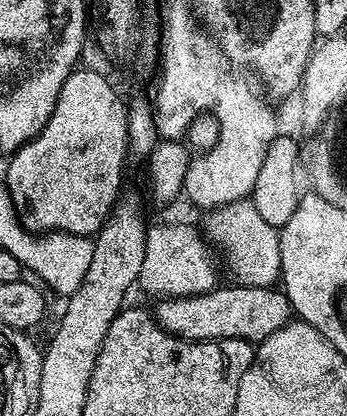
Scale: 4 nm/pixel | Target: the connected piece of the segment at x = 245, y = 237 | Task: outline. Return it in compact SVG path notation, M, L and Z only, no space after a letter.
M253 199L237 200L225 204L223 208L215 208L209 213L204 227L207 241L226 259L226 268L239 284L269 288L279 283L282 275L280 262L279 229L268 226L264 218L256 210Z

